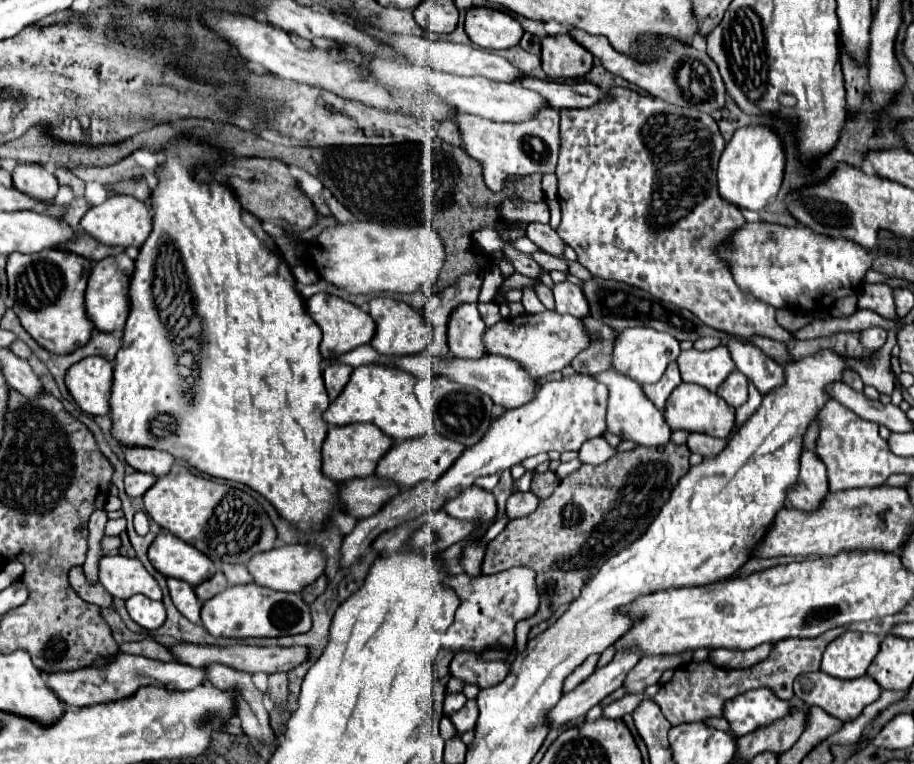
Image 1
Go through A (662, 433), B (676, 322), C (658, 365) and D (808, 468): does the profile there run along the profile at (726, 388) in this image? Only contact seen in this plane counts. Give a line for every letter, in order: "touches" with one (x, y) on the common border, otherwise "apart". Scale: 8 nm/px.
A: apart
B: apart
C: apart
D: apart

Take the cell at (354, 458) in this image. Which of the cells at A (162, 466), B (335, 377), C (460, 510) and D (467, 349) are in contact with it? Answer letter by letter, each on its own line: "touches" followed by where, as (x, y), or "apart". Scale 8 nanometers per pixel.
A: apart
B: apart
C: apart
D: apart

